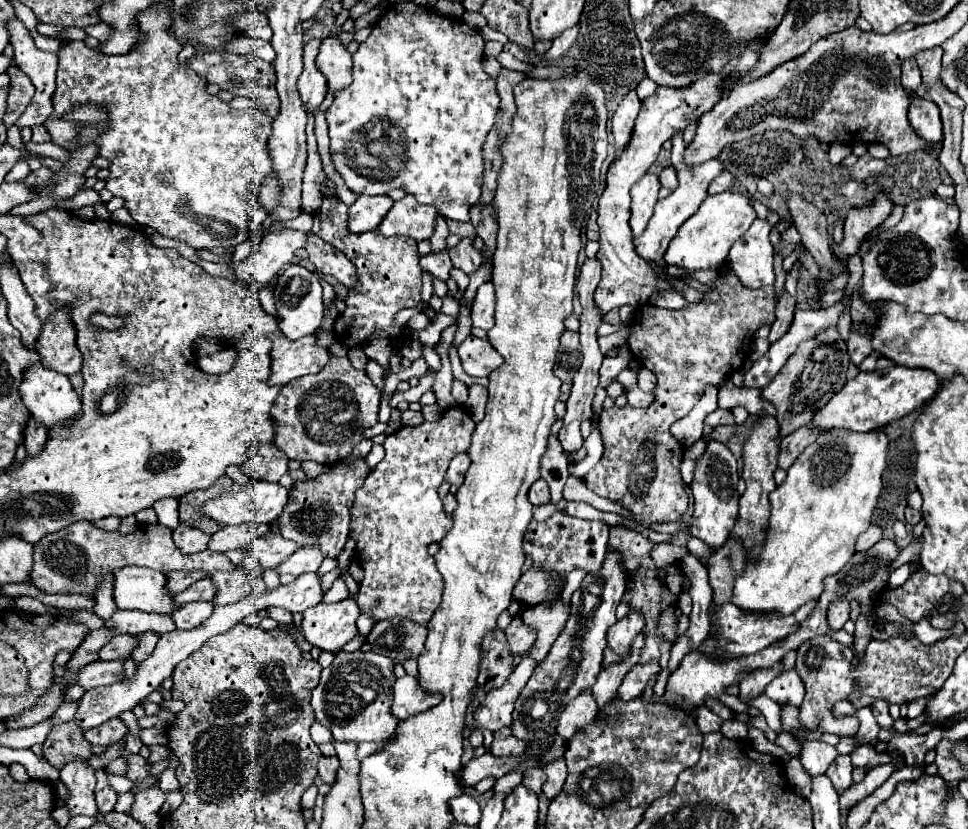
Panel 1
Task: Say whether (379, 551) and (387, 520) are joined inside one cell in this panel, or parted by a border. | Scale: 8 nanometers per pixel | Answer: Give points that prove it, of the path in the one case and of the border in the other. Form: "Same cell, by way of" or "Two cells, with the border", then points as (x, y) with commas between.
Same cell, by way of (384, 547)

